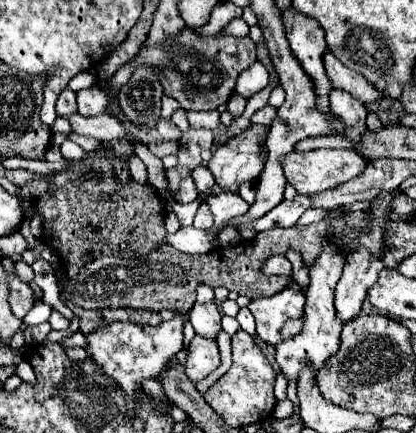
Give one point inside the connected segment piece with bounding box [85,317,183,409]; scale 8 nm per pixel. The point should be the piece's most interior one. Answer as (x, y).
(129, 354)

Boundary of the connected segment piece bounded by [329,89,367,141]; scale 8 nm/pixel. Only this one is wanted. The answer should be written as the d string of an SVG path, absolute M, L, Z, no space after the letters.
M331 89L329 103L331 103L331 111L337 117L341 117L341 121L345 121L349 125L345 137L359 141L361 135L367 131L367 127L365 127L367 109L365 109L365 105L361 105L361 101L357 101L355 97L349 97L349 93L345 93L343 89Z

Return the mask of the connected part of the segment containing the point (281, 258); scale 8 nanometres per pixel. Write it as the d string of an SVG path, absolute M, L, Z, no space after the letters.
M275 255L267 259L267 263L261 269L263 273L269 273L269 275L289 275L291 273L291 265L285 255Z

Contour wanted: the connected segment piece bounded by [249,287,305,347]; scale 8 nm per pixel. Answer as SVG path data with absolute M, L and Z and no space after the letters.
M291 287L283 289L273 297L255 299L249 303L249 311L253 313L257 323L257 335L273 347L277 347L283 341L281 325L285 325L285 321L289 319L301 317L303 307L305 307L305 295Z

